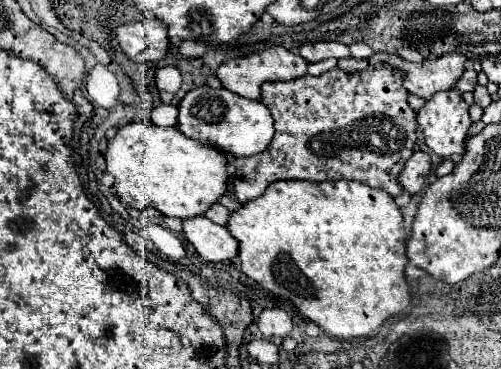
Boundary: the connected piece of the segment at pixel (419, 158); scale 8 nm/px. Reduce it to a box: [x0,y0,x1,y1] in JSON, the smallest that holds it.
[399,151,431,193]

